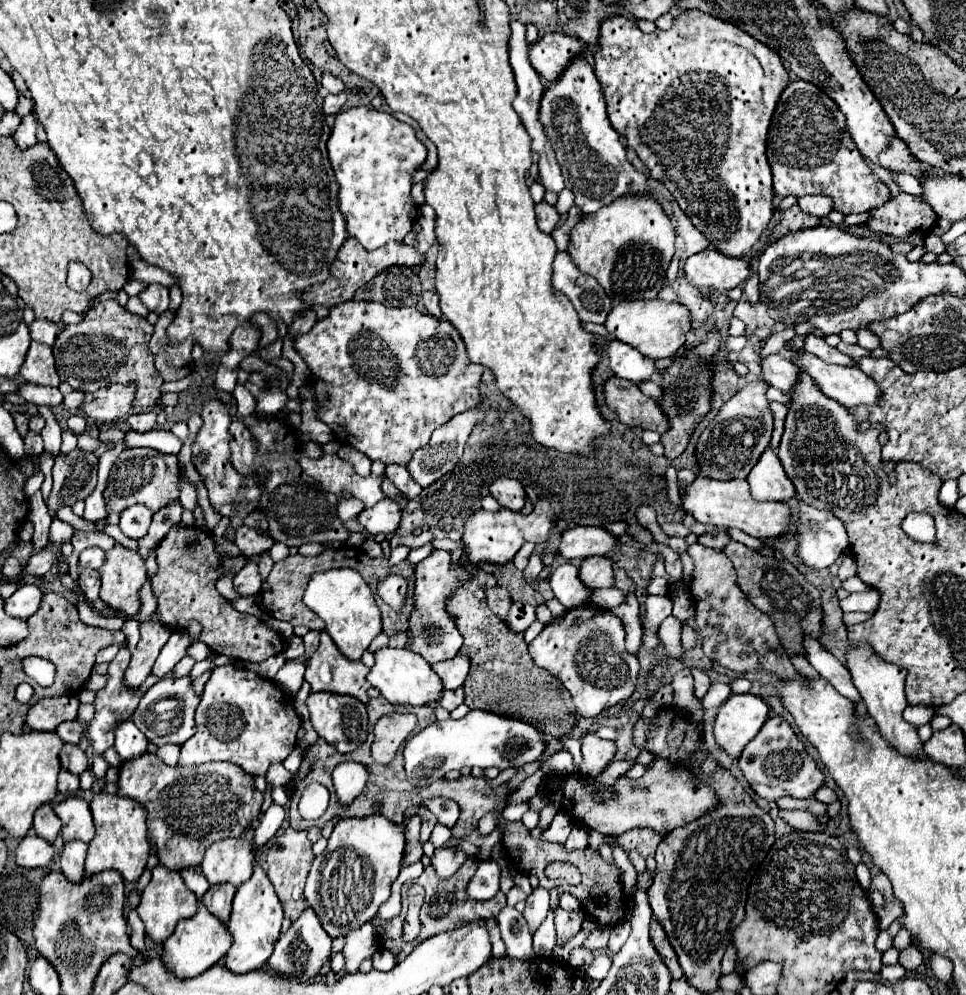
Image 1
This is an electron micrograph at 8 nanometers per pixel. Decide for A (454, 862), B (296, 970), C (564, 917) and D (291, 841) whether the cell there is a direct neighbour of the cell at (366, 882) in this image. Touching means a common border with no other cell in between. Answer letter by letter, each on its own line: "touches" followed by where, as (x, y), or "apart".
A: apart
B: touches (320, 921)
C: apart
D: touches (306, 881)

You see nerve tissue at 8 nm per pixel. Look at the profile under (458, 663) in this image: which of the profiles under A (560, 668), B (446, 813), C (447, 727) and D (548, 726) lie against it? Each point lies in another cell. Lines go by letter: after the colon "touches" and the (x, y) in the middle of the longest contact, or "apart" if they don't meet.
A: apart
B: apart
C: apart
D: touches (469, 666)

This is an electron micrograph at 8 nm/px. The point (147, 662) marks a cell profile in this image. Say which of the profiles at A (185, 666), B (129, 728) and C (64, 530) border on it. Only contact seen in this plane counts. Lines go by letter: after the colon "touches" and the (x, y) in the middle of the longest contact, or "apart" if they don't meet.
A: apart
B: apart
C: apart

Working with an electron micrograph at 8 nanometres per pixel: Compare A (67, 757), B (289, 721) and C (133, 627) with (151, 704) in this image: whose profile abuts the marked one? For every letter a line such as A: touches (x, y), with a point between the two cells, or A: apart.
A: apart
B: touches (194, 722)
C: apart

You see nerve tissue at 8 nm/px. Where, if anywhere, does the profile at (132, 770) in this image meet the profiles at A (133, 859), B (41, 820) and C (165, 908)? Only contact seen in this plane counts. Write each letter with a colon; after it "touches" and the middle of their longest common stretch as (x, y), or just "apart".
A: touches (142, 806)
B: apart
C: touches (169, 867)

